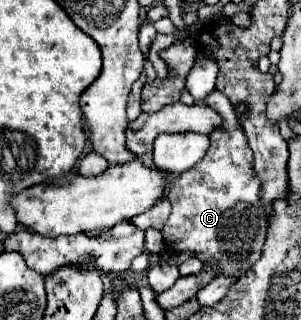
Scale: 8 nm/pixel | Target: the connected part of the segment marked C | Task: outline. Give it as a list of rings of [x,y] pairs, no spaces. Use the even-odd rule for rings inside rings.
[[[212,91],[210,97],[206,99],[206,105],[212,107],[222,117],[224,125],[210,133],[210,149],[206,151],[206,157],[196,167],[192,167],[184,175],[176,175],[168,179],[166,195],[172,203],[172,213],[162,227],[162,235],[170,251],[174,253],[190,251],[192,257],[198,257],[202,263],[212,265],[214,269],[218,269],[220,275],[232,275],[234,279],[240,279],[258,261],[258,255],[262,255],[268,217],[258,195],[260,181],[252,171],[252,151],[250,145],[246,143],[246,133],[240,127],[234,105],[220,91]]]

